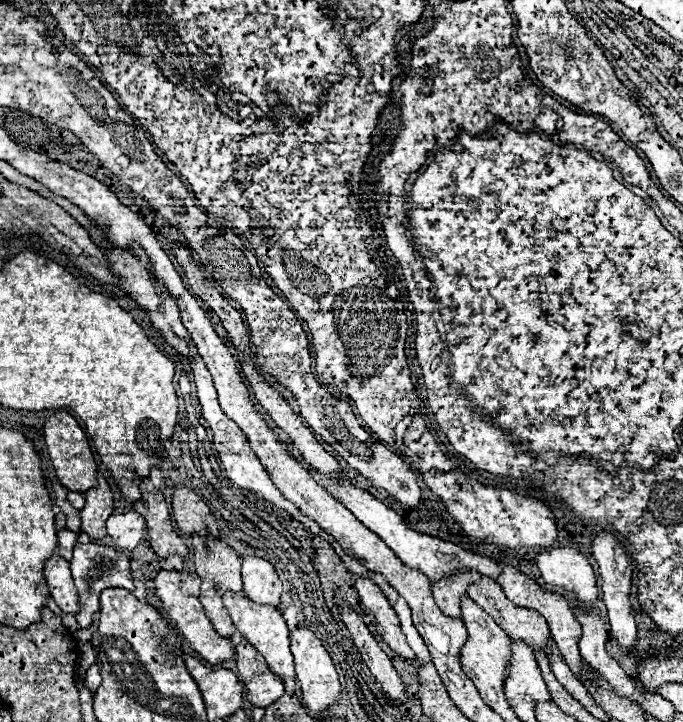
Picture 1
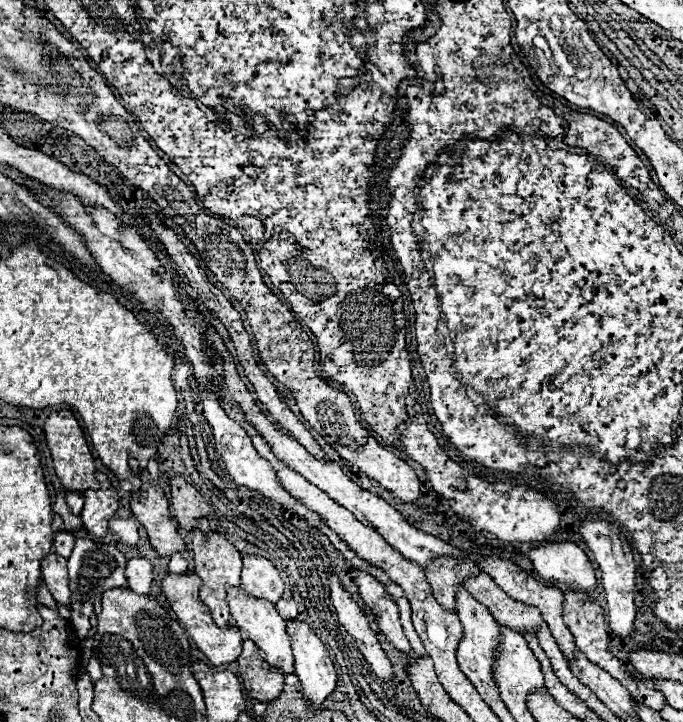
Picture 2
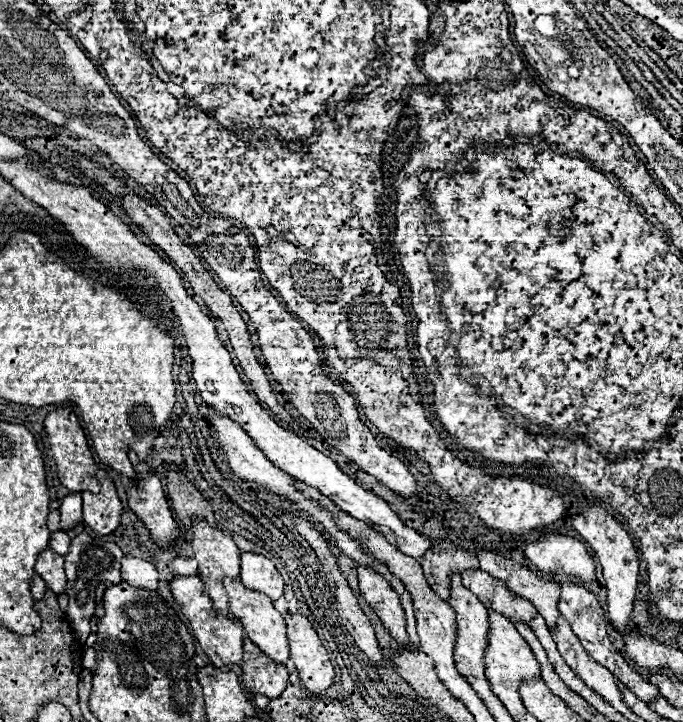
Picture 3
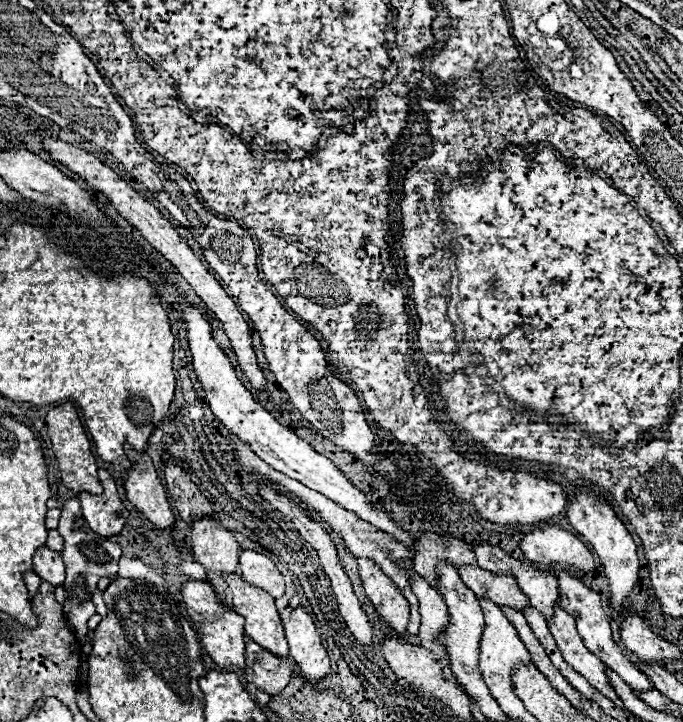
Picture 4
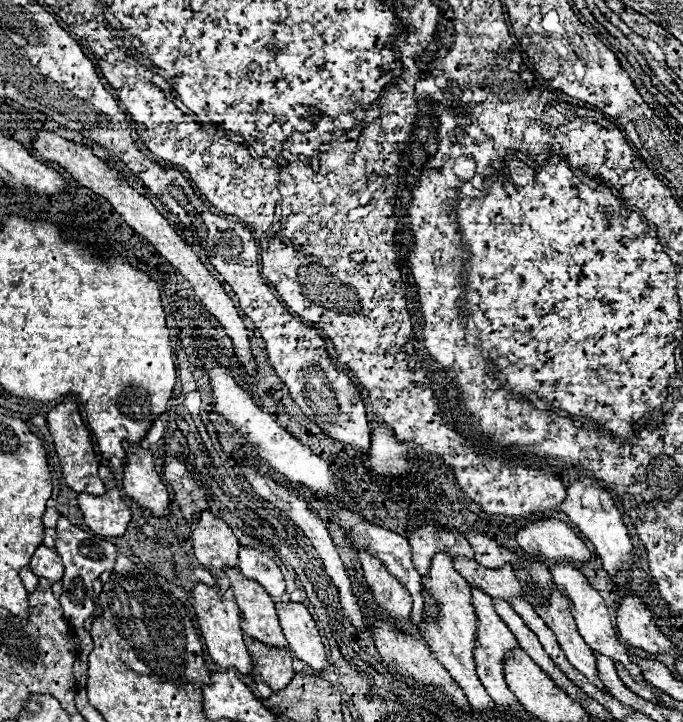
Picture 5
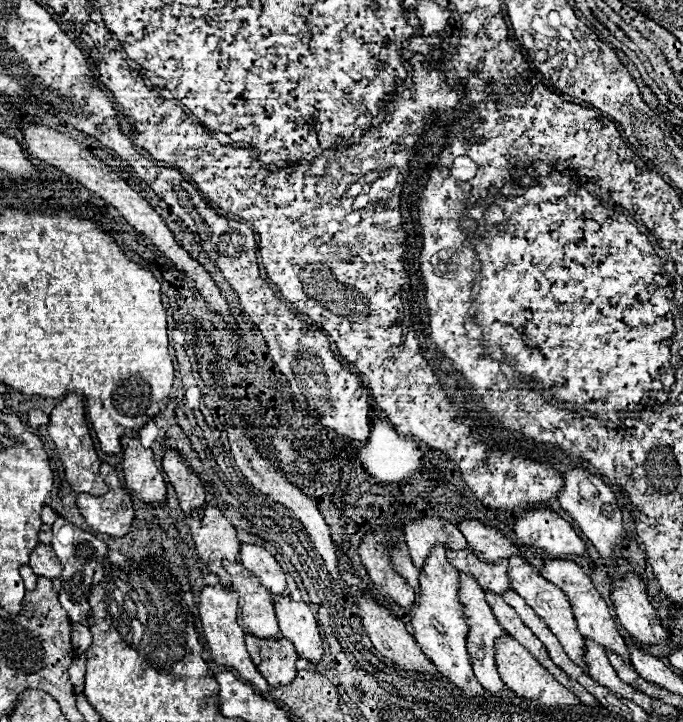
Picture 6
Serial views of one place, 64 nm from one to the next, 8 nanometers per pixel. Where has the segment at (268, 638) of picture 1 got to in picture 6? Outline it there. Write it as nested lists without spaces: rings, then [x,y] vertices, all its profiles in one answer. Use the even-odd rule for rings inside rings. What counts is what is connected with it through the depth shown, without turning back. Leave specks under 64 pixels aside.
[[[224,562],[224,568],[232,576],[232,590],[240,594],[240,612],[238,624],[246,634],[254,634],[258,638],[278,638],[280,628],[274,618],[274,604],[272,594],[258,584],[256,576],[250,576],[240,562],[230,564]]]

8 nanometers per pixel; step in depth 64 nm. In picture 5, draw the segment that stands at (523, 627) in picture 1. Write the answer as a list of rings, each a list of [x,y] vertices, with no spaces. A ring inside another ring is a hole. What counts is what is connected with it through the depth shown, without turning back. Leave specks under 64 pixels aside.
[[[452,558],[452,564],[472,586],[480,588],[492,598],[502,598],[502,600],[510,600],[514,596],[524,598],[522,588],[514,578],[510,564],[504,564],[502,568],[482,568],[476,560],[468,558]]]

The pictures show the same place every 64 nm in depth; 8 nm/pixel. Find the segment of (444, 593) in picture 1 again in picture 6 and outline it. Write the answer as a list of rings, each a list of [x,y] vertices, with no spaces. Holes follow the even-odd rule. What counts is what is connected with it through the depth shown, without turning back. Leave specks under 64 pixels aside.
[[[426,514],[406,524],[406,544],[410,550],[410,558],[418,570],[422,570],[424,560],[430,554],[430,548],[436,544],[448,546],[452,550],[468,548],[466,538],[452,522],[438,516],[426,516]]]

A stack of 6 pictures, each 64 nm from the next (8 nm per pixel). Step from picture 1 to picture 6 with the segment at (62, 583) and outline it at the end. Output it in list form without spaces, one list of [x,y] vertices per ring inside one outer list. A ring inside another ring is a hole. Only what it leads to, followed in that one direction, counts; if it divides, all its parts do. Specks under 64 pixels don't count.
[[[38,544],[38,548],[34,548],[34,552],[30,554],[30,564],[28,564],[36,576],[44,576],[44,578],[58,578],[62,574],[62,566],[60,560],[56,558],[52,546],[46,544]]]

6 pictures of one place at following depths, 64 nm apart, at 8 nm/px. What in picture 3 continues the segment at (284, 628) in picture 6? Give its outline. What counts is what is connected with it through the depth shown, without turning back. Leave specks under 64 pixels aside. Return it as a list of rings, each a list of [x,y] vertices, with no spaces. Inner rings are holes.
[[[284,614],[284,620],[288,626],[290,656],[296,664],[302,684],[312,694],[322,694],[334,678],[328,652],[324,650],[312,622],[304,614]]]

